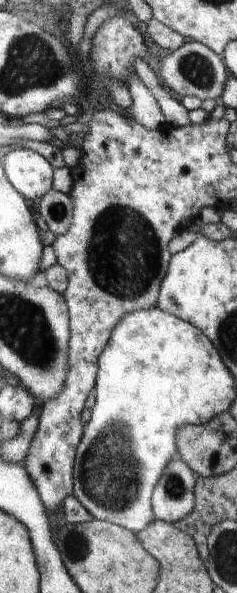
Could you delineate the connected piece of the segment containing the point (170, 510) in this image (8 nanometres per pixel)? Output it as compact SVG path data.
M176 455L163 469L152 491L155 519L175 524L187 518L194 510L193 485L196 483L192 468Z

